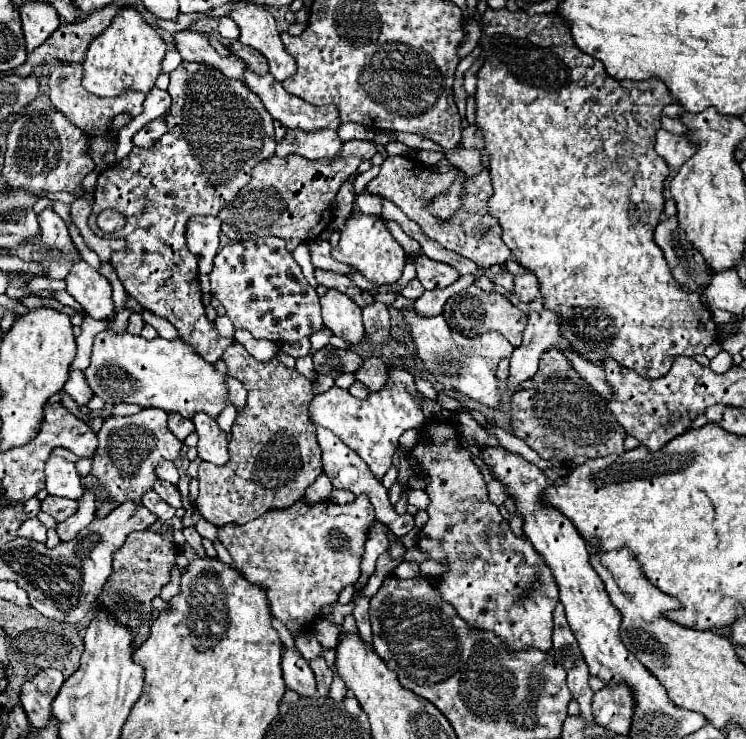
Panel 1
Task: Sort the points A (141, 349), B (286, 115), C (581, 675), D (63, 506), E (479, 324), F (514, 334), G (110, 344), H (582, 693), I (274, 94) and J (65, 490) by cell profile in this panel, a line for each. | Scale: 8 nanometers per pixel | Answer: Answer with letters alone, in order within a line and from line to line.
A G
B I
C H
D
E F
J

